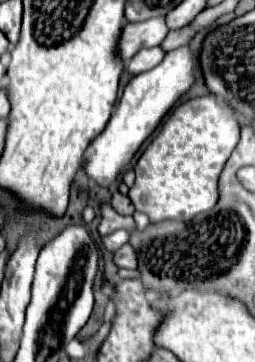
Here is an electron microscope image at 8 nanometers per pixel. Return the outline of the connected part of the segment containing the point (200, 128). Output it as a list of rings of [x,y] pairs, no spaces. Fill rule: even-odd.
[[[215,95],[187,99],[171,109],[133,167],[135,183],[129,187],[129,199],[135,209],[149,215],[151,223],[165,219],[187,221],[213,209],[219,195],[219,173],[239,143],[235,115],[237,113]]]

